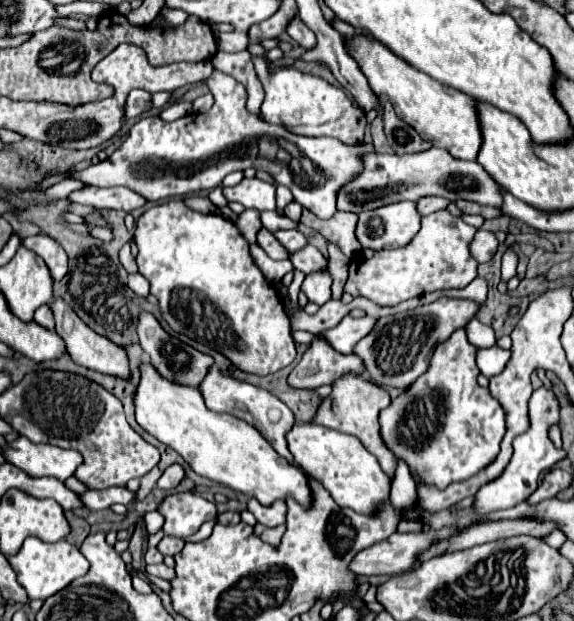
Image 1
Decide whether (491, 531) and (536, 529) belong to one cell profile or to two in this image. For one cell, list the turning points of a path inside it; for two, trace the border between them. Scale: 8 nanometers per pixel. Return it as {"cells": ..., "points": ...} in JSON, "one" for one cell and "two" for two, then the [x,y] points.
{"cells":"one","points":[[514,528]]}

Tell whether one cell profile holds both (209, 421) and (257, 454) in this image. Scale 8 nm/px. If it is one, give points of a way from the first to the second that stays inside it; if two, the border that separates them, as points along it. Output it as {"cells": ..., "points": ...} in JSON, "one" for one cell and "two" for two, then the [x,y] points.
{"cells":"one","points":[[233,434]]}

